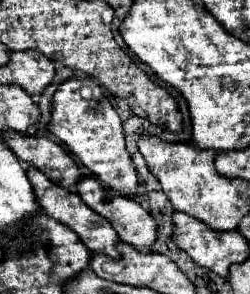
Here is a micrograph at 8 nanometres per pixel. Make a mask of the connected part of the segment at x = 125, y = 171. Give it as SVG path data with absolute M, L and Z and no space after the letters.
M78 78L62 82L52 98L52 118L48 122L48 130L60 138L62 144L66 144L68 150L78 156L80 162L110 190L124 196L132 196L136 192L138 176L132 166L132 158L126 152L122 120L99 84L92 83L89 78L84 82Z

